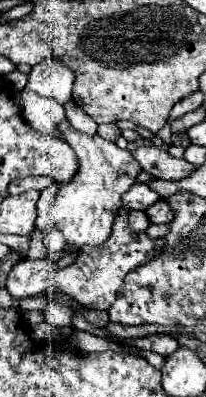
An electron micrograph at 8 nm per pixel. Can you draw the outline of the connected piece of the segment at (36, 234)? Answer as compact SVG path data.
M36 225L34 231L30 233L30 248L26 254L29 259L49 259L48 252L43 244L44 233L40 231L40 227Z

